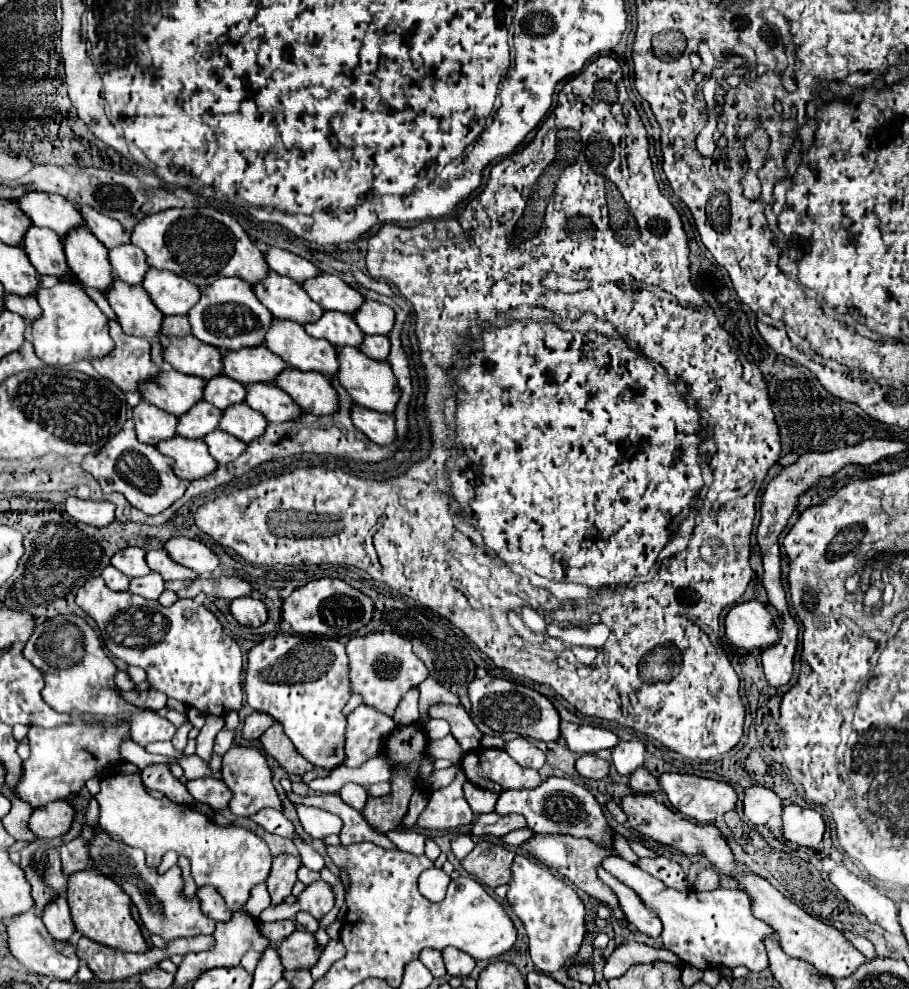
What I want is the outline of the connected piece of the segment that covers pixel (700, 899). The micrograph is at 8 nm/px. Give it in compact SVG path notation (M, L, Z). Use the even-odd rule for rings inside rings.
M608 856L602 866L616 876L626 886L634 888L640 898L658 912L664 930L662 940L664 946L678 954L682 962L706 970L706 968L718 968L718 966L746 966L750 972L762 972L768 968L768 956L764 940L776 938L776 932L770 930L770 926L762 920L758 920L752 914L752 898L744 890L728 890L728 888L716 888L712 892L678 892L672 888L666 888L660 880L652 878L650 874L642 872L634 864L626 862L622 856Z

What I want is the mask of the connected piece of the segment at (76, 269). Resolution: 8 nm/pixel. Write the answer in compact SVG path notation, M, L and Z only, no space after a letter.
M86 226L70 230L64 240L64 254L70 272L86 286L104 292L112 284L112 266L106 246Z

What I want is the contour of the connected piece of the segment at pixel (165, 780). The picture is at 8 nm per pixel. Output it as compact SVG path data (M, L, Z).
M150 764L142 770L142 782L150 790L160 790L164 792L170 800L179 804L192 806L195 804L194 798L186 790L184 784L180 784L168 770L166 764Z

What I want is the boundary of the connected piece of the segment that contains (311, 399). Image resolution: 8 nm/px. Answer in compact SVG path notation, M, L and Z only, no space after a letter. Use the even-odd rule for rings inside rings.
M288 366L278 374L274 384L284 390L304 412L326 416L338 410L338 394L324 374L304 374Z

